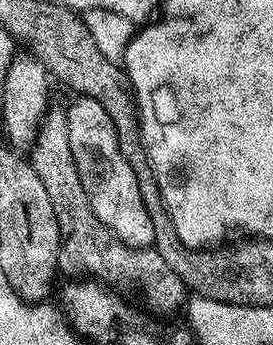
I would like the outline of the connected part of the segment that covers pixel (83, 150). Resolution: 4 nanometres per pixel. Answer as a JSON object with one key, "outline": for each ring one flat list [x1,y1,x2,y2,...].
{"outline":[[77,96,73,105,65,108,67,114,67,142,71,142,71,154,75,158,75,166,79,170,79,178,83,181,83,190,87,190,87,198,91,210,95,210,95,218,103,222,118,238,131,248,147,248,153,243,151,218,144,208,140,197,140,181,131,170,131,162,123,158,123,150,119,150,119,138,115,134,115,122,111,122,107,110,95,98]]}

